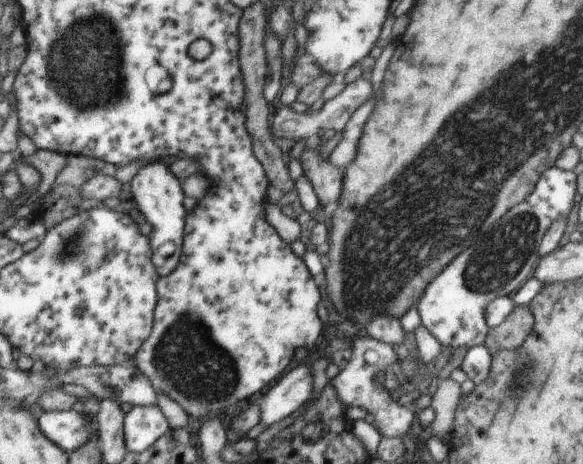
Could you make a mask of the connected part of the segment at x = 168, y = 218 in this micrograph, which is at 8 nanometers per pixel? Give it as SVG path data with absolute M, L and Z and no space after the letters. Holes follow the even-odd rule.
M152 162L142 165L142 170L133 177L131 181L131 198L138 204L138 210L145 216L147 222L152 225L154 231L149 236L151 239L151 247L154 251L152 255L152 262L162 268L162 276L170 274L168 270L174 270L176 264L180 262L180 254L182 254L182 234L184 234L184 216L186 216L186 210L184 210L184 192L182 192L182 184L180 180L170 172L170 168L162 162ZM164 244L174 244L174 250L170 256L162 256L158 253L158 248L162 248Z

